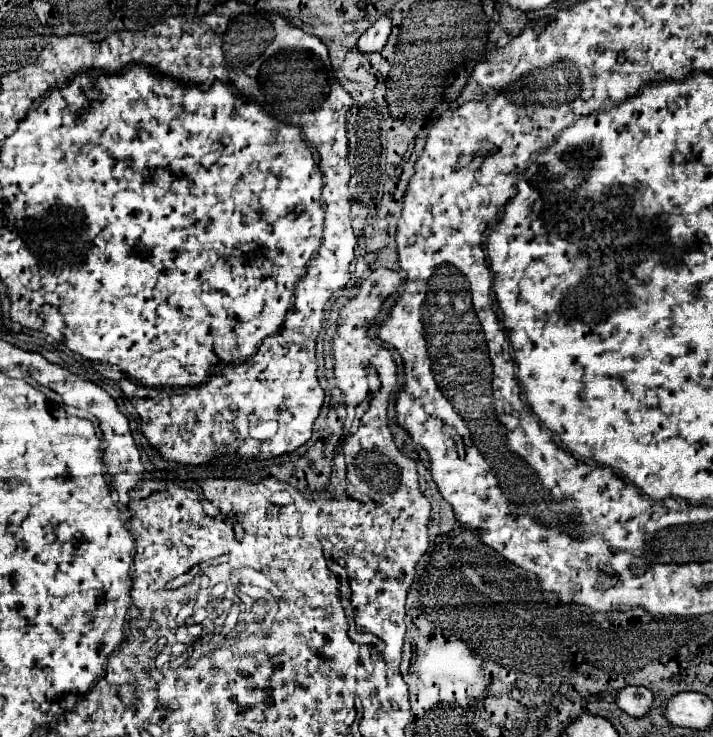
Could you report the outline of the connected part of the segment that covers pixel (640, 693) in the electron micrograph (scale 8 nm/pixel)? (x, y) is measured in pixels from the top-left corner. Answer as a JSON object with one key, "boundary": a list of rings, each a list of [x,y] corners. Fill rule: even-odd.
{"boundary":[[[628,685],[616,693],[616,705],[632,717],[642,717],[652,707],[652,691]]]}

